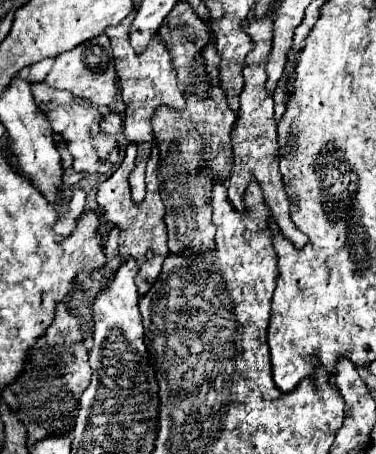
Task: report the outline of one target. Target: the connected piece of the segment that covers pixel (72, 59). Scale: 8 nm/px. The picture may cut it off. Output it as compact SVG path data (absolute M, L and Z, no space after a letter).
M107 34L77 46L75 50L69 50L65 54L61 54L51 72L47 74L45 82L51 88L59 88L59 90L67 90L73 94L73 98L79 100L87 100L95 106L111 106L111 102L117 96L117 74L113 70L113 52L109 46L109 38Z

